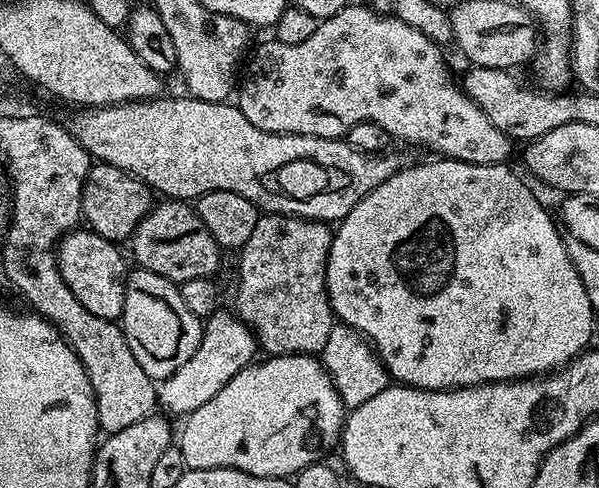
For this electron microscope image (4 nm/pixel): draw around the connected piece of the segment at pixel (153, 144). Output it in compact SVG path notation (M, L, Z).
M160 94L153 100L131 100L128 104L110 104L104 108L85 108L76 111L76 116L72 118L71 124L69 123L69 131L79 141L79 145L96 161L112 164L121 170L125 170L136 180L142 180L148 188L154 190L158 195L160 192L160 197L194 202L200 196L209 194L213 190L233 190L233 194L241 194L241 198L249 198L249 202L253 202L264 213L280 216L300 216L306 220L322 220L324 222L338 222L345 219L349 210L353 210L353 206L357 206L357 202L361 202L361 198L365 198L365 194L369 194L374 188L381 186L381 182L388 180L401 167L401 161L397 157L391 156L392 154L366 156L357 150L353 150L353 146L349 146L346 139L343 138L330 140L320 136L266 132L257 126L253 126L253 122L249 122L249 118L245 118L245 114L241 114L238 106L231 102L221 104L205 102L190 94L182 94L183 96L167 95Z

